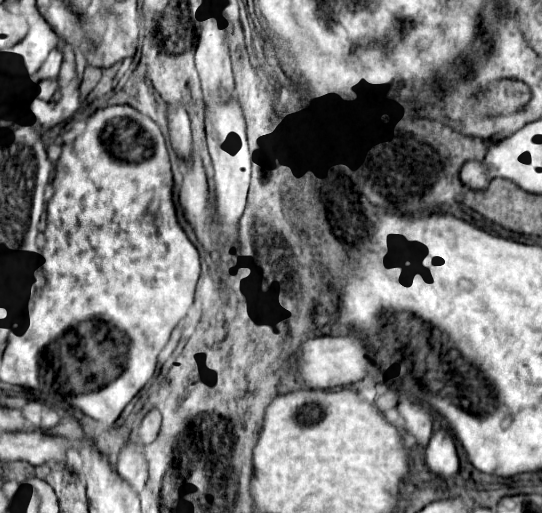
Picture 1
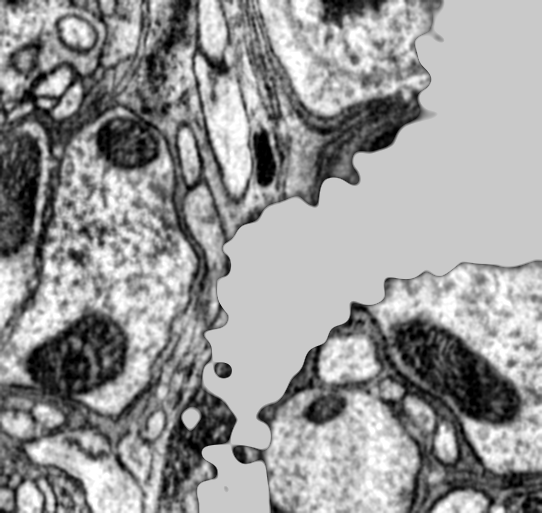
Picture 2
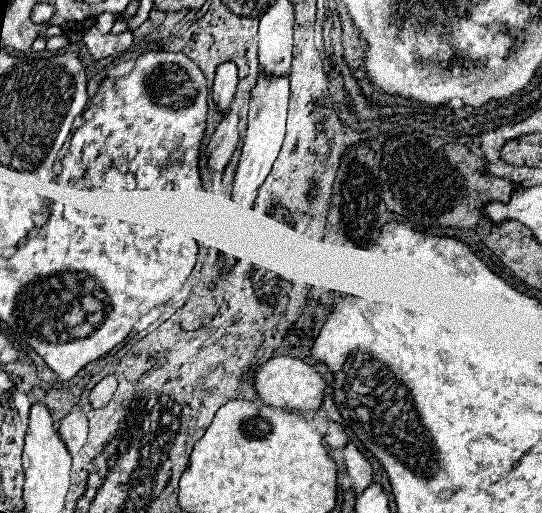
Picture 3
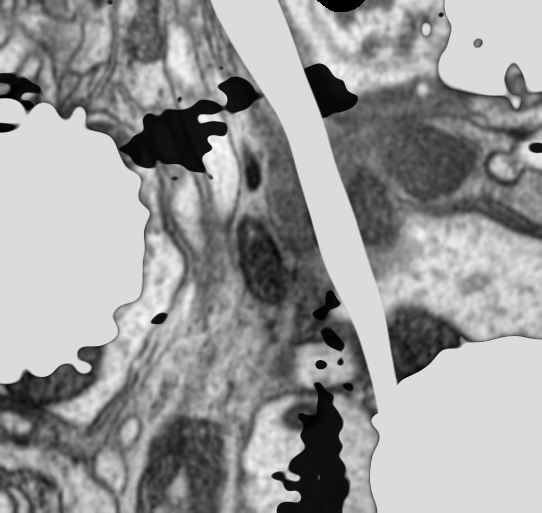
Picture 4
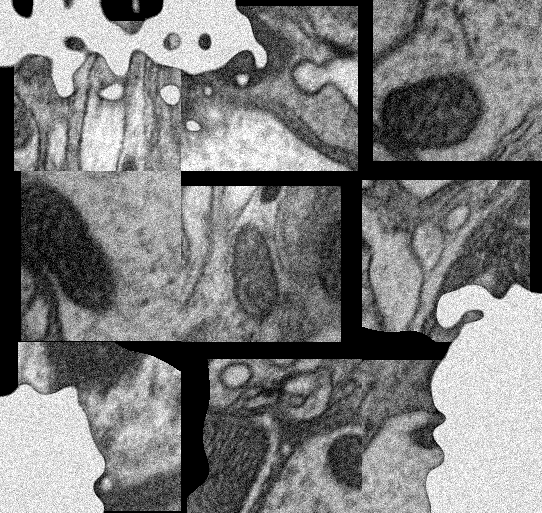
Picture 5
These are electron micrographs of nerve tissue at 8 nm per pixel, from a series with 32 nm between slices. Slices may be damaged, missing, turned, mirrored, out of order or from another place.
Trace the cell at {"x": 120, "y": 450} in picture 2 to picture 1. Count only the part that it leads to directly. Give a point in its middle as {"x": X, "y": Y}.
{"x": 132, "y": 464}

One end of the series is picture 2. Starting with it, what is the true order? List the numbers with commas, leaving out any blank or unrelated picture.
2, 5, 4, 1, 3

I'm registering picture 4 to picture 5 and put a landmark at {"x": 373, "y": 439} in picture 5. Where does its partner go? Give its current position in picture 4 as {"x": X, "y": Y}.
{"x": 251, "y": 436}

